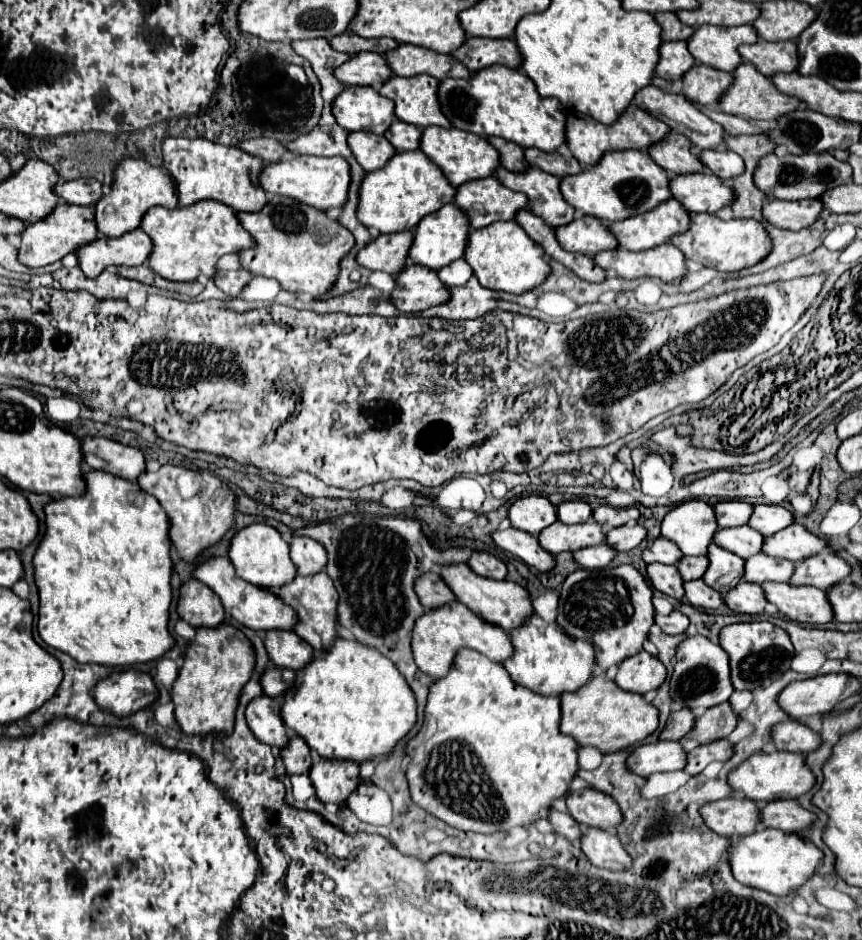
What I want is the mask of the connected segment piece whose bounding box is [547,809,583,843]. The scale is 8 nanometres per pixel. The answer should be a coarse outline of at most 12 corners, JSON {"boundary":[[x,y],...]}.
{"boundary":[[551,809],[547,817],[557,835],[577,843],[579,823],[571,815]]}

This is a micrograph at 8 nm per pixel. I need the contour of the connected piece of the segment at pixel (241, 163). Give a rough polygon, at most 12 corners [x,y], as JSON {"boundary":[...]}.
{"boundary":[[163,137],[179,205],[259,211],[263,161],[207,139]]}

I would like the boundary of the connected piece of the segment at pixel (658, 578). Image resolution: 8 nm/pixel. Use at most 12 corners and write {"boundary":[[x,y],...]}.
{"boundary":[[649,563],[655,589],[683,599],[683,579],[675,565]]}

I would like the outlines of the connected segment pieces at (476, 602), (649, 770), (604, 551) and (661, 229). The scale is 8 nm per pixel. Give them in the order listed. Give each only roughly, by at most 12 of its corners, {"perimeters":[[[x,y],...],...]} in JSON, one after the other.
{"perimeters":[[[465,563],[441,569],[459,603],[507,633],[533,615],[513,581],[479,577]],[[677,741],[641,745],[627,767],[641,777],[685,769]],[[593,545],[573,553],[583,569],[603,569],[615,557],[609,545]],[[675,199],[611,223],[621,249],[643,251],[689,227]]]}

